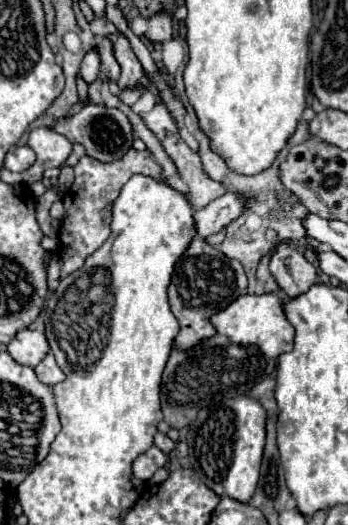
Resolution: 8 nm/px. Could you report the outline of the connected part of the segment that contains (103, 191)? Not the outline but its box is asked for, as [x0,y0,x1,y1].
[59,150,163,278]

